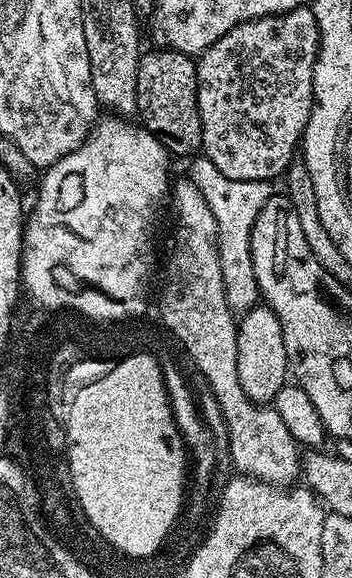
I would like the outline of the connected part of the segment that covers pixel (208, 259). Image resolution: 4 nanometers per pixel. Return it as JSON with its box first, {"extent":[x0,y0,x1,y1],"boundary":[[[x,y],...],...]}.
{"extent":[164,180,303,487],"boundary":[[[188,180],[174,181],[171,186],[171,198],[174,198],[173,210],[177,213],[177,231],[173,234],[173,251],[168,251],[169,281],[165,288],[164,313],[166,321],[186,344],[184,353],[188,361],[197,367],[197,371],[205,378],[211,392],[216,396],[223,420],[226,422],[230,438],[231,459],[242,475],[258,479],[271,486],[288,487],[293,477],[303,470],[303,454],[299,443],[287,432],[287,424],[279,420],[279,412],[272,405],[252,402],[243,392],[243,384],[239,384],[237,371],[237,324],[235,311],[229,306],[224,290],[223,272],[218,254],[218,236],[215,216],[211,216],[211,208],[203,200],[203,192],[195,188]]]}

